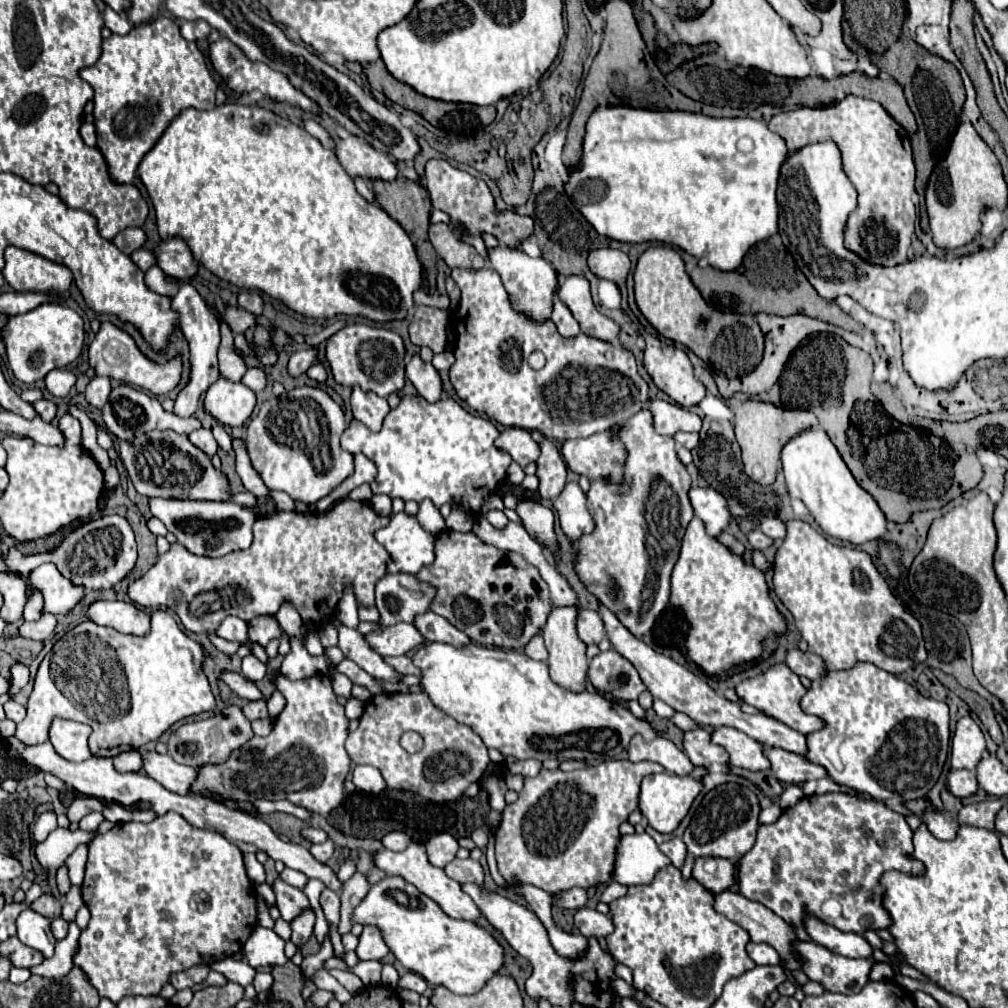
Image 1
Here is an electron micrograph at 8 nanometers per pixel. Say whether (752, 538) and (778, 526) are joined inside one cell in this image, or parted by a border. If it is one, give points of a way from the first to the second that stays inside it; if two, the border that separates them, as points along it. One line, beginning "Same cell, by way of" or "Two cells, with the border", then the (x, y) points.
Two cells, with the border (756, 527), (759, 530), (761, 530), (761, 532), (763, 532), (765, 536), (772, 538), (774, 541)

